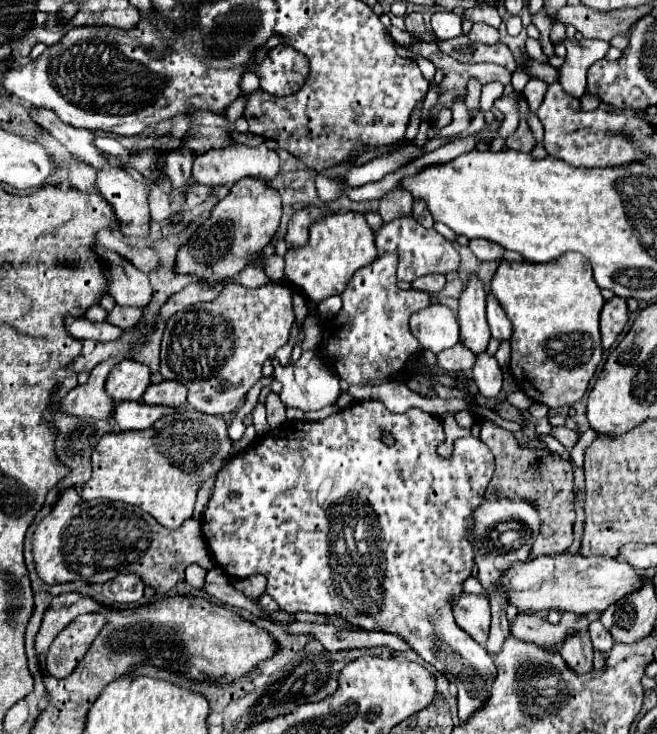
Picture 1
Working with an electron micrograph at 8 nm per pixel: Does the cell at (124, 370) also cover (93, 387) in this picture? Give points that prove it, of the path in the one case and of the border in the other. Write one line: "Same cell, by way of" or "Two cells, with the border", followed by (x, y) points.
Two cells, with the border (116, 404), (113, 400), (110, 400), (108, 393), (105, 391), (104, 384), (111, 369), (125, 357)

